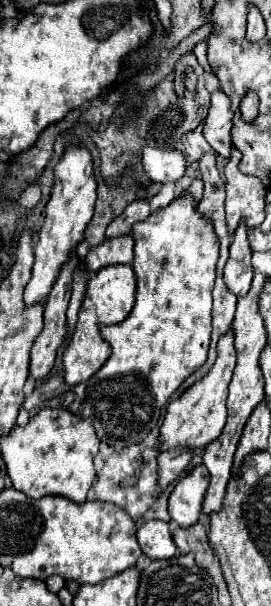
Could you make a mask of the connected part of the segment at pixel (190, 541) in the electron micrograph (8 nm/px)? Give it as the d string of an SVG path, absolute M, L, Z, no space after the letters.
M196 524L196 526L190 526L190 528L176 528L174 534L172 534L180 554L188 554L188 552L194 552L196 556L196 562L204 568L208 568L212 562L214 562L214 552L208 544L208 538L206 538L206 528L204 524Z

